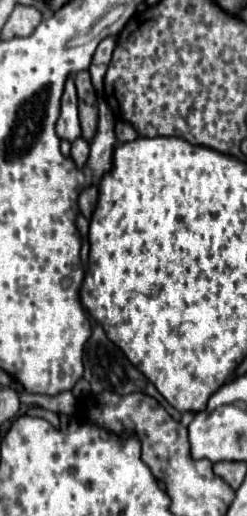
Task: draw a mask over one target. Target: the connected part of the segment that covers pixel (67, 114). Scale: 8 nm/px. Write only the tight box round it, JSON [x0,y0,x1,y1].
[55,75,81,141]

